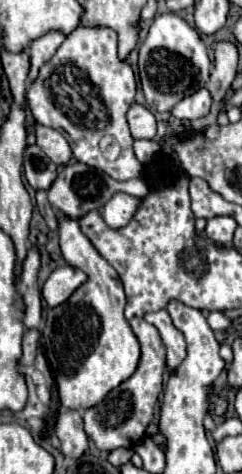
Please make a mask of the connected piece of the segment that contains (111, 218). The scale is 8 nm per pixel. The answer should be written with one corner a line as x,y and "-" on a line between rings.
115,194
103,208
103,220
111,226
111,228
121,228
125,226
131,216
135,214
139,206
139,198
127,196
127,194

